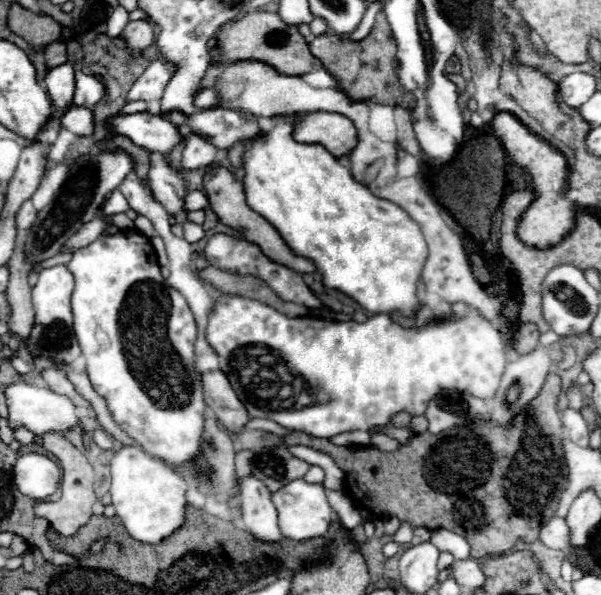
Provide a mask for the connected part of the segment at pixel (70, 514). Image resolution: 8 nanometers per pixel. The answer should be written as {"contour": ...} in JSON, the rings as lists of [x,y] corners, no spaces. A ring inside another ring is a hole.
{"contour":[[[48,433],[48,447],[44,447],[48,453],[52,453],[56,459],[60,459],[60,465],[64,469],[64,477],[66,477],[66,495],[62,495],[58,501],[54,503],[36,503],[34,511],[38,517],[44,517],[50,521],[52,529],[58,531],[64,537],[72,537],[76,535],[76,531],[88,523],[88,519],[92,517],[92,505],[96,501],[96,491],[94,491],[94,469],[88,463],[86,455],[82,451],[78,451],[64,435],[60,433]]]}

